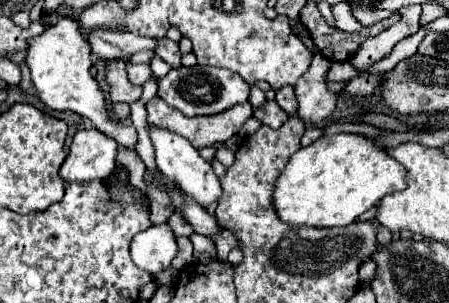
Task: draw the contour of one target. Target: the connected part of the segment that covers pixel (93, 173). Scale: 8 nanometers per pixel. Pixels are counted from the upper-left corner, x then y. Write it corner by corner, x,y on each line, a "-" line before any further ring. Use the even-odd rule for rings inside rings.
100,130
76,132
70,152
60,168
64,182
106,180
116,170
118,144

